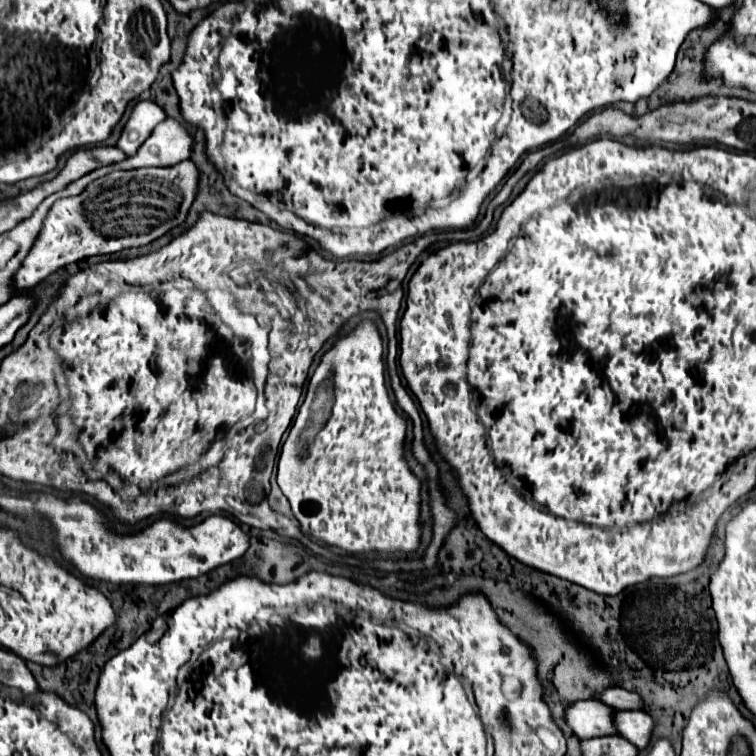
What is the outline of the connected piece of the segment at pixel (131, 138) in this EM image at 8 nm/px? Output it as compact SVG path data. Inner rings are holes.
M138 101L130 121L124 127L124 133L118 139L118 147L128 155L136 153L140 145L152 135L152 129L166 119L166 113L152 101Z

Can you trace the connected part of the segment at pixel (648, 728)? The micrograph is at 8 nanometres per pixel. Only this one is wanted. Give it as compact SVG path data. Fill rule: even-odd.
M618 711L616 713L616 729L618 733L634 743L638 749L646 749L652 737L656 721L644 711Z

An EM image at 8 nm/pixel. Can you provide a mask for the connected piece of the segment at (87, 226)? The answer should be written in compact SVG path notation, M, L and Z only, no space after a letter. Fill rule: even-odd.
M182 161L174 167L112 171L90 183L84 193L56 201L44 221L34 249L18 269L16 287L30 289L70 263L94 255L112 255L160 239L164 233L186 221L196 199L198 179L200 173L192 161ZM150 203L162 203L162 207Z

